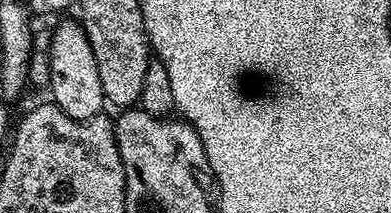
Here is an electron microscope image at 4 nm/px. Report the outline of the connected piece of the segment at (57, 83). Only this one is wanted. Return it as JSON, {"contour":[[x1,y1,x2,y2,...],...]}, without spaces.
{"contour":[[80,21,61,22,53,30,49,38,49,90,51,101,63,112,72,118,93,118,106,109,103,83,99,80,99,64,95,64,95,52,91,52,91,44,87,40,87,32,82,28]]}

